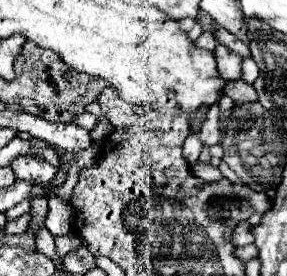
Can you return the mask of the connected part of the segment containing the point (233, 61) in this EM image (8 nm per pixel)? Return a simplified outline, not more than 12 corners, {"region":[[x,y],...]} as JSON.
{"region":[[215,47],[221,79],[241,79],[241,57]]}

